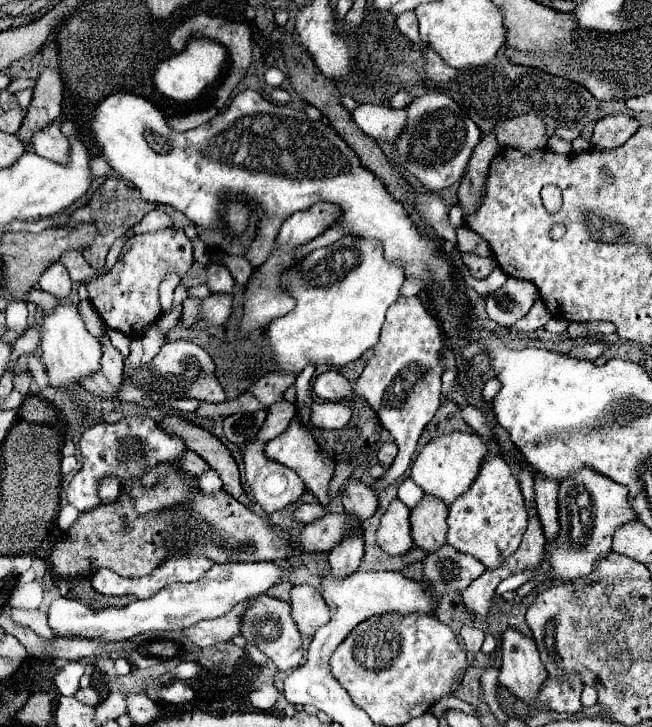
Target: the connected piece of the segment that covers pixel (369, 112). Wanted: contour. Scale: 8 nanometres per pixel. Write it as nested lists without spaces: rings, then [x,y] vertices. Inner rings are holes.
[[[361,104],[351,114],[363,132],[367,132],[375,140],[383,140],[389,144],[397,142],[397,136],[403,132],[407,124],[405,108],[393,110],[379,104]]]

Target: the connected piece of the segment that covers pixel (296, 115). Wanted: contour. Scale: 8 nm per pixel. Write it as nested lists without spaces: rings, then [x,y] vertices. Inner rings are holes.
[[[247,88],[233,98],[233,102],[227,106],[225,112],[219,112],[209,122],[187,132],[173,132],[165,124],[163,114],[149,100],[129,92],[115,92],[95,106],[95,114],[91,120],[91,134],[95,142],[101,146],[101,154],[109,162],[109,166],[121,178],[133,182],[135,188],[141,190],[143,200],[151,204],[173,206],[175,210],[183,212],[199,226],[223,228],[221,204],[225,196],[231,198],[231,194],[245,194],[251,200],[255,198],[267,216],[265,220],[261,220],[257,238],[251,242],[251,248],[245,254],[251,260],[253,268],[263,264],[267,254],[271,254],[275,236],[285,218],[289,218],[293,212],[307,210],[315,202],[327,200],[337,208],[341,208],[343,212],[337,224],[345,224],[351,234],[359,234],[363,238],[377,238],[383,244],[385,256],[389,260],[403,258],[407,278],[415,278],[425,284],[437,282],[447,292],[455,290],[455,282],[451,280],[451,272],[453,272],[451,266],[437,252],[435,244],[431,244],[431,240],[421,236],[421,232],[415,228],[413,220],[405,212],[403,204],[399,204],[393,196],[389,196],[381,180],[377,180],[367,168],[361,166],[355,152],[341,140],[341,136],[329,124],[309,120],[305,110],[293,110],[289,106],[271,104],[255,90]]]

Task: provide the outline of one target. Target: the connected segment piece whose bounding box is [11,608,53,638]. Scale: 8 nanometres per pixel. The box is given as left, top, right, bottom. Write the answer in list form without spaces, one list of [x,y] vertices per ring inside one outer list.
[[[11,608],[12,619],[15,623],[35,630],[45,638],[53,638],[47,622],[47,615],[40,610]]]

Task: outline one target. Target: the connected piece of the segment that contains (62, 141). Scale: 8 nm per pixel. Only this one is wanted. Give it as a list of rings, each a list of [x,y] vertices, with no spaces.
[[[59,122],[43,128],[33,136],[33,150],[49,160],[55,160],[59,164],[67,164],[67,152],[69,152],[69,140],[61,134]]]

